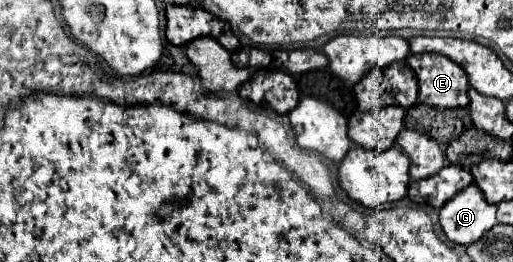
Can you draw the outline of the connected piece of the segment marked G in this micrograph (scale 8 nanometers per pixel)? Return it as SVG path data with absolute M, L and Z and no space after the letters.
M471 184L441 208L443 232L455 244L473 244L497 224L495 210L497 208L483 198L481 190Z

